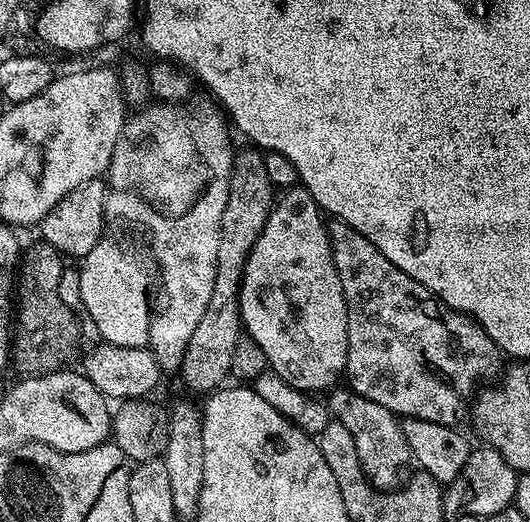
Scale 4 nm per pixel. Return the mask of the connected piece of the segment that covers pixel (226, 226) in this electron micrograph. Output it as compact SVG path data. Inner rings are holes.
M253 148L248 149L241 153L238 151L232 159L229 195L225 202L225 211L221 214L221 224L218 226L217 256L244 256L247 259L261 230L267 224L268 214L275 202L275 190L265 174L262 153Z

